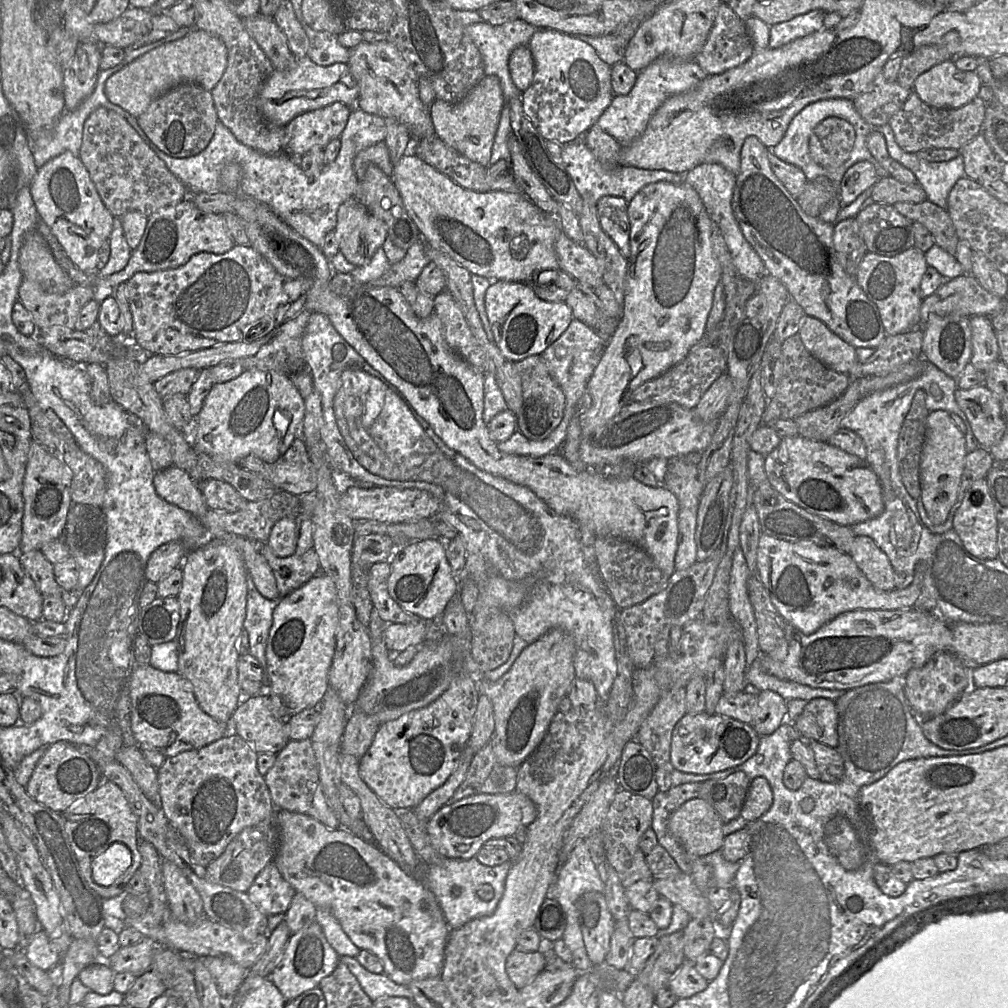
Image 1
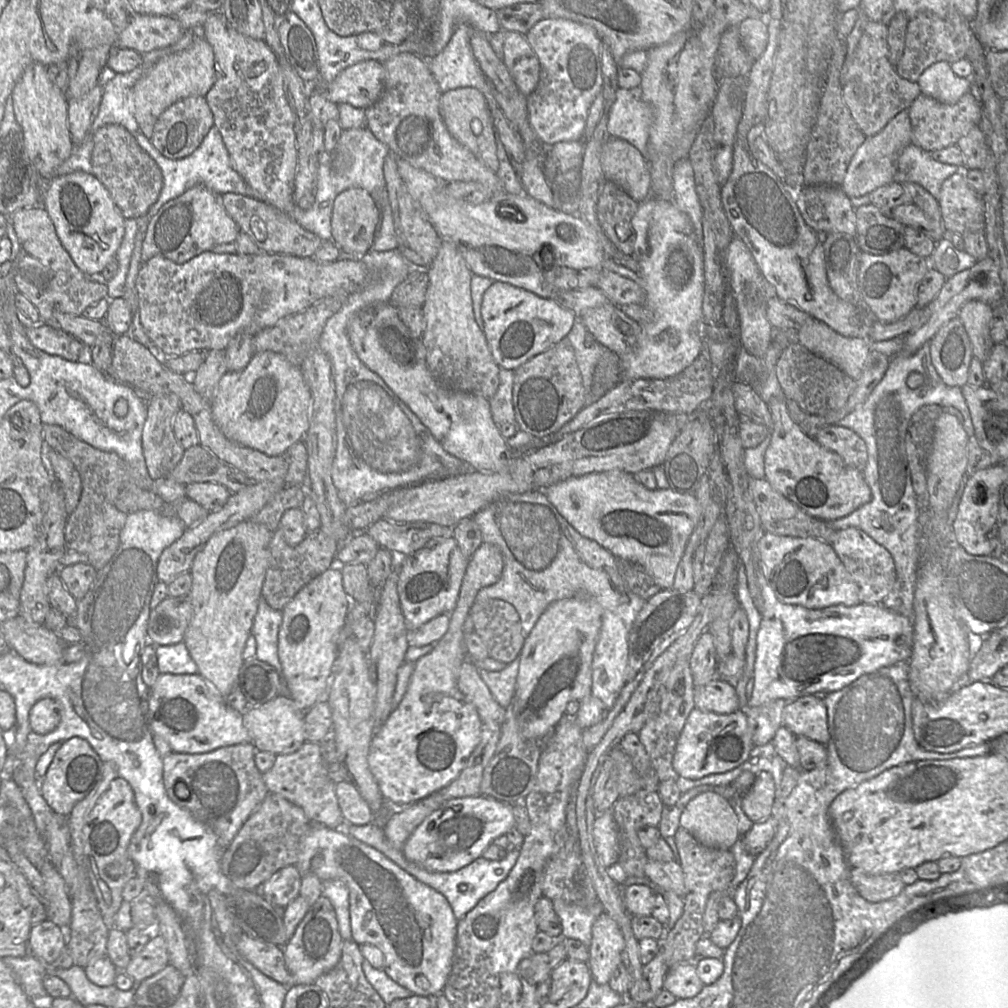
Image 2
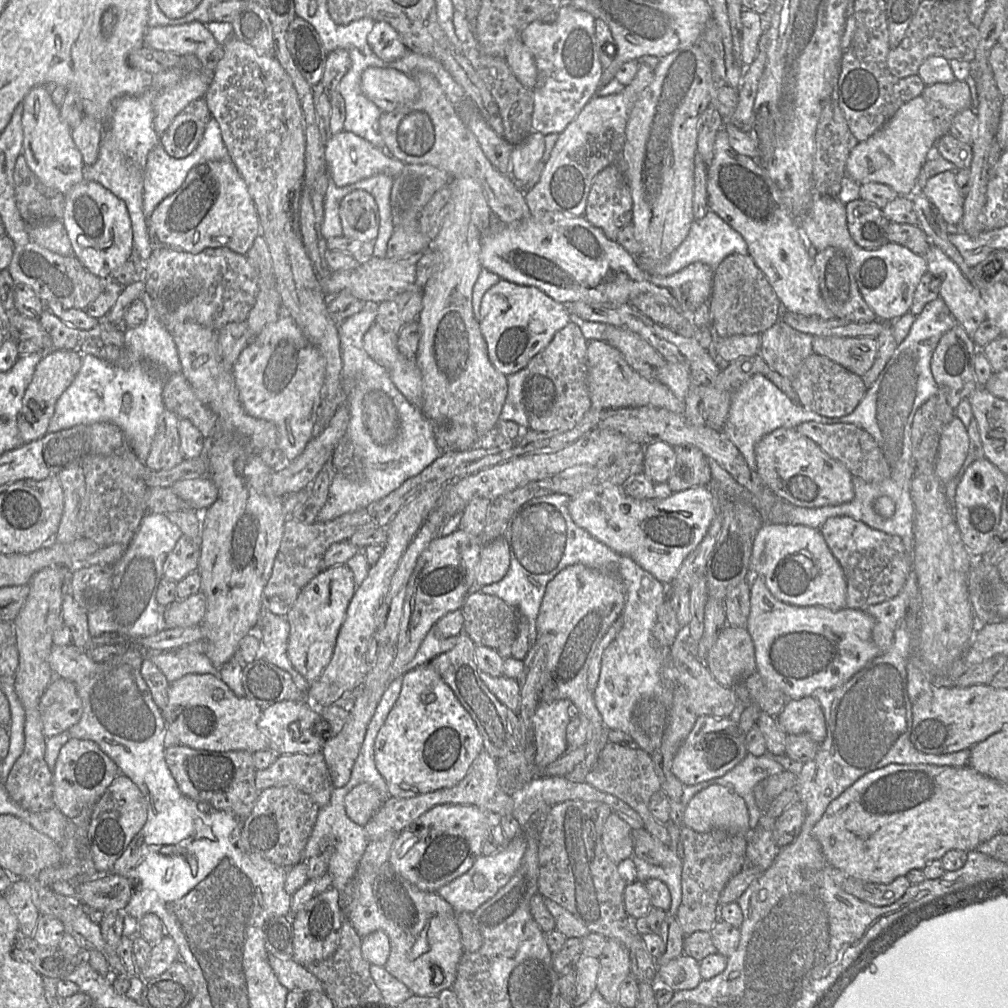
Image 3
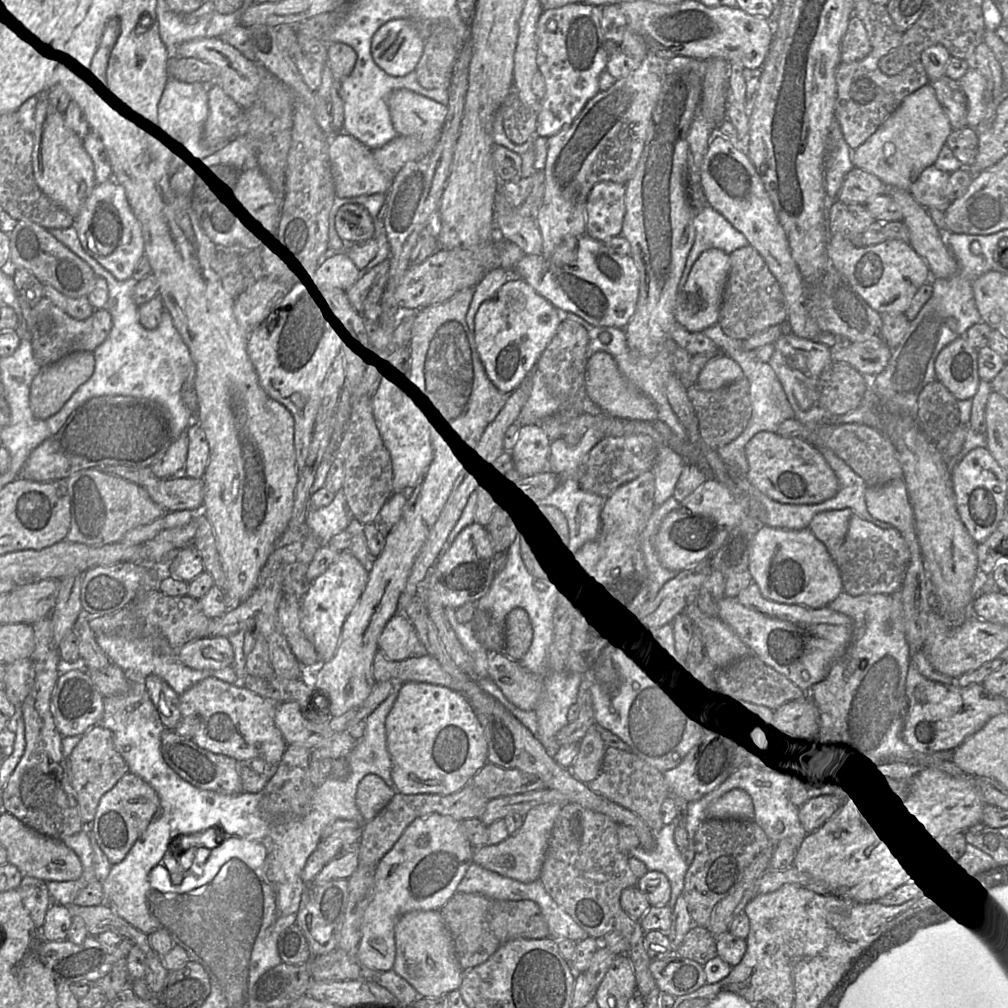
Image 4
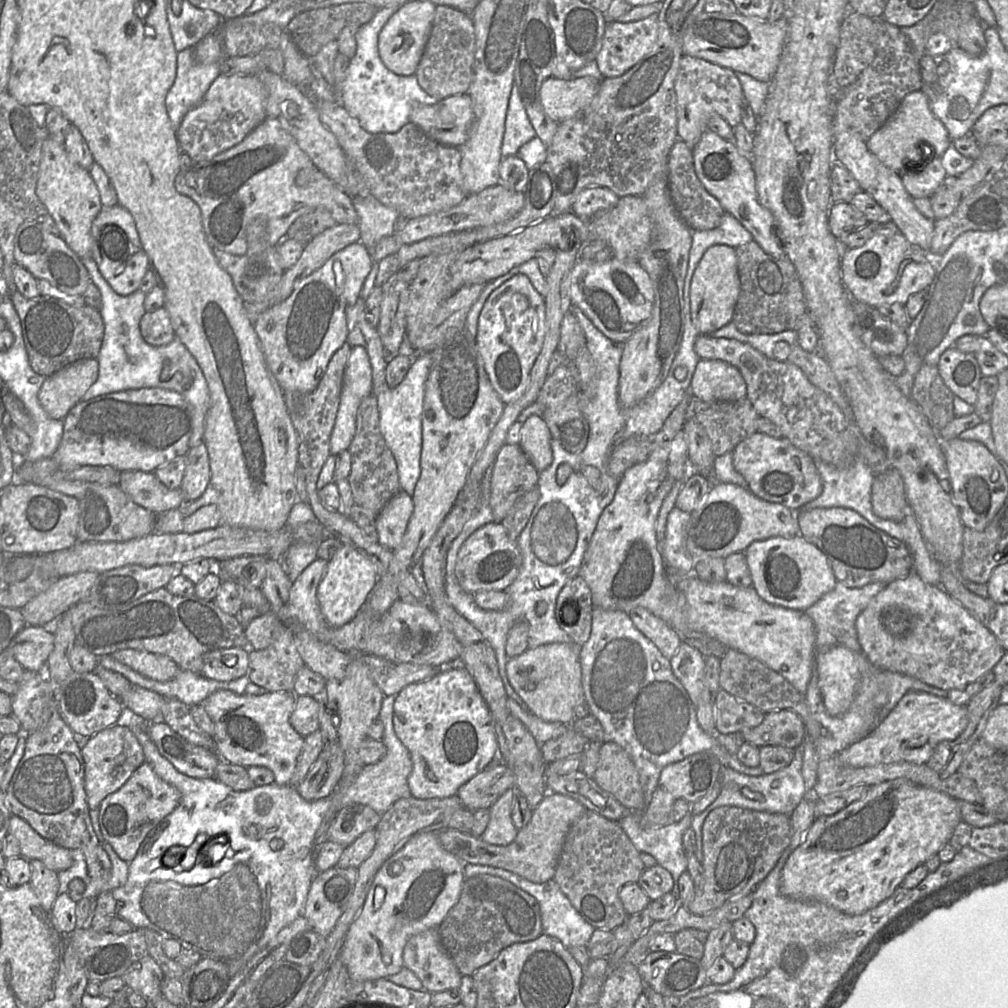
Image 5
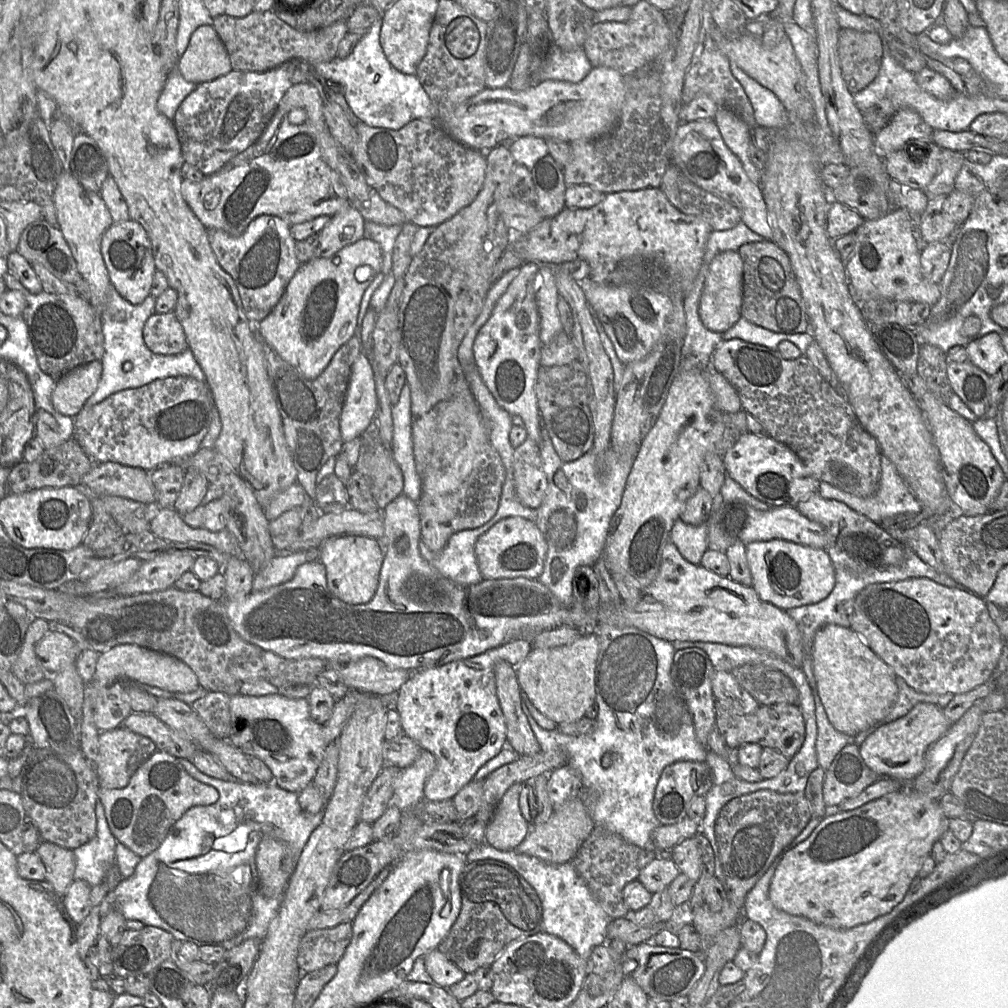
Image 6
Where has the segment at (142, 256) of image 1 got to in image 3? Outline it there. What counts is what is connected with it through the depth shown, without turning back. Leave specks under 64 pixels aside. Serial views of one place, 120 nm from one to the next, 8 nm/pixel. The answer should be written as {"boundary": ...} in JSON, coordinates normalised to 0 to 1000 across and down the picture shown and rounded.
{"boundary":[[[228,158],[192,165],[181,185],[152,209],[147,216],[147,228],[156,242],[190,252],[207,246],[226,246],[244,253],[259,231],[252,199]]]}

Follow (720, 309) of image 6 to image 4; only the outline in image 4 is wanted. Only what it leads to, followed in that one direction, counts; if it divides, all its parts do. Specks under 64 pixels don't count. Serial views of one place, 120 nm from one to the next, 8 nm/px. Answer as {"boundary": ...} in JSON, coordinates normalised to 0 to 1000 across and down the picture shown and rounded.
{"boundary":[[[711,246],[698,249],[689,260],[678,286],[674,287],[673,284],[669,308],[672,320],[691,329],[696,329],[700,325],[711,321],[723,270],[723,252]]]}

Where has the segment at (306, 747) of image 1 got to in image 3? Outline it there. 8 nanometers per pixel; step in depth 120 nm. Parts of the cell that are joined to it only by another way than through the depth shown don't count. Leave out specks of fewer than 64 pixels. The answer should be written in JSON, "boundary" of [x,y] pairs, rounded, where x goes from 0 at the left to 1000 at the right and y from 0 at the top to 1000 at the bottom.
{"boundary":[[[318,745],[309,748],[291,748],[274,750],[272,756],[261,764],[254,764],[253,779],[257,785],[269,781],[290,780],[310,793],[316,801],[323,800],[331,782],[325,761]]]}

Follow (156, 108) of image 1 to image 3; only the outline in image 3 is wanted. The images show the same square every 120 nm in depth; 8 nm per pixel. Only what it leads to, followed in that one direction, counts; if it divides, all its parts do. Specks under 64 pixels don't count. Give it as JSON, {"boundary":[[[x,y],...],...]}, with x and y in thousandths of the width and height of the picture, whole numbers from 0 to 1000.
{"boundary":[[[201,97],[187,103],[159,135],[159,144],[173,157],[184,157],[196,145],[209,117]]]}

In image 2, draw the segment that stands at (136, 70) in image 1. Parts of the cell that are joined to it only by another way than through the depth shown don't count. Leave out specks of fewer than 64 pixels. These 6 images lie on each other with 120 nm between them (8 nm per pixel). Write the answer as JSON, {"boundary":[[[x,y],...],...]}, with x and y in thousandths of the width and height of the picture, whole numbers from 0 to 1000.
{"boundary":[[[194,37],[190,44],[174,55],[160,60],[149,70],[143,73],[132,86],[133,115],[139,130],[149,139],[158,115],[172,102],[188,95],[203,96],[214,81],[212,66],[212,52],[208,43],[202,37]]]}

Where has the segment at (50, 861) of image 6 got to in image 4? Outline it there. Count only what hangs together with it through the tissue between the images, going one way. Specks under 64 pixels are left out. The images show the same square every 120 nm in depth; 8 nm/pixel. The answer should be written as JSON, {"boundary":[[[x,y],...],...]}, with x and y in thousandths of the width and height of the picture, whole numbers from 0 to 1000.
{"boundary":[[[23,869],[16,882],[35,919],[40,923],[44,917],[47,903],[52,896],[47,876],[35,870]]]}

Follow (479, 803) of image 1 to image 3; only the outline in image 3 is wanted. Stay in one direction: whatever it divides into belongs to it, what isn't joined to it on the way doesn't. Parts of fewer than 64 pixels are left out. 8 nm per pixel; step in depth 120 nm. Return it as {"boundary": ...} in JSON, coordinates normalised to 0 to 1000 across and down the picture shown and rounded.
{"boundary":[[[434,799],[396,826],[385,857],[415,882],[434,886],[438,879],[462,866],[478,848],[479,833],[488,823],[486,807],[471,799]]]}

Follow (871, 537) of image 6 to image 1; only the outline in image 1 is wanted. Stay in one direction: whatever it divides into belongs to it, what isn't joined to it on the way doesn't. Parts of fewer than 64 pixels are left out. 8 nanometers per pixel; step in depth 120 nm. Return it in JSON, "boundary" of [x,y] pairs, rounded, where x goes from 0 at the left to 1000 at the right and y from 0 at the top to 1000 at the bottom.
{"boundary":[[[848,532],[842,551],[868,583],[874,586],[890,583],[889,568],[884,558],[866,535]]]}

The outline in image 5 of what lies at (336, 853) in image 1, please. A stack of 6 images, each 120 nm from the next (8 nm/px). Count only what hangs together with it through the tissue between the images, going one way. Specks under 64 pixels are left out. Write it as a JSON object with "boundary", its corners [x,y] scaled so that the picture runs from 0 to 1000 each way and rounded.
{"boundary":[[[434,921],[426,922],[405,932],[400,941],[400,957],[418,973],[420,980],[427,985],[455,981],[458,967],[439,939]]]}

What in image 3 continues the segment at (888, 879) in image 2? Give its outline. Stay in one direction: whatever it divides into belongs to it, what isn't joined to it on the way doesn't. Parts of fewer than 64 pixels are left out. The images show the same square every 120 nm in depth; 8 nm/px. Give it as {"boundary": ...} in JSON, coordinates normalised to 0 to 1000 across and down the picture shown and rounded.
{"boundary":[[[824,858],[819,861],[819,865],[837,884],[868,899],[886,896],[904,878],[898,868],[888,871],[883,876],[867,876],[845,870]]]}

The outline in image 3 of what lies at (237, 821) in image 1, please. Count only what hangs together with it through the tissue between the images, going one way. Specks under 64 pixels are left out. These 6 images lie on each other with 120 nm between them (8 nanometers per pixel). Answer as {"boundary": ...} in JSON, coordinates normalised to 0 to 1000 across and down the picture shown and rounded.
{"boundary":[[[177,738],[164,743],[164,754],[183,790],[241,814],[248,809],[258,787],[253,779],[250,748],[243,744],[205,745]]]}

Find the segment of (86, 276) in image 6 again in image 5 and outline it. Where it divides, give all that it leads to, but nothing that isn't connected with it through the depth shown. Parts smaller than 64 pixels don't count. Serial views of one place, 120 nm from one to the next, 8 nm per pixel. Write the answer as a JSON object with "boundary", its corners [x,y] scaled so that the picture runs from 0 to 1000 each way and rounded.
{"boundary":[[[50,136],[42,145],[36,192],[54,217],[61,235],[70,248],[79,257],[90,255],[90,223],[101,207],[96,185],[88,169],[69,159],[63,144]]]}

